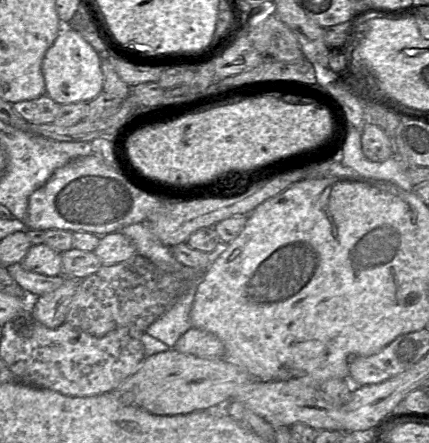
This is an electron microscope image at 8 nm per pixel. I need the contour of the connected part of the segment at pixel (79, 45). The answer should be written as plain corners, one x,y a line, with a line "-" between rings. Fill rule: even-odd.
64,24
42,61
45,94
58,104
90,102
103,90
101,60
101,56
78,32

